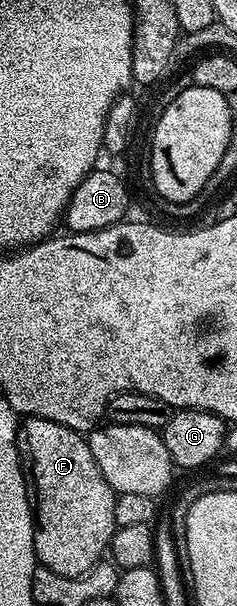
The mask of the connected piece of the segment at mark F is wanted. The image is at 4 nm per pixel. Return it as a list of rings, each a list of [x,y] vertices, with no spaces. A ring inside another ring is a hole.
[[[28,416],[18,425],[18,455],[28,469],[28,480],[36,493],[37,563],[56,574],[84,574],[84,570],[107,555],[116,527],[116,493],[104,482],[104,474],[100,474],[89,439],[68,426],[60,426],[60,422]]]

